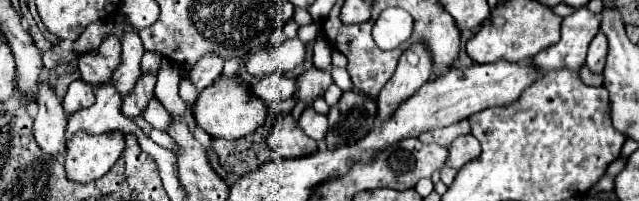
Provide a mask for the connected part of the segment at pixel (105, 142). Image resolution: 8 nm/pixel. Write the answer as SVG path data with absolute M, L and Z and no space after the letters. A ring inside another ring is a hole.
M83 131L75 133L67 143L67 179L81 185L101 179L115 165L123 147L125 135L121 131L117 131L117 135L91 135Z

